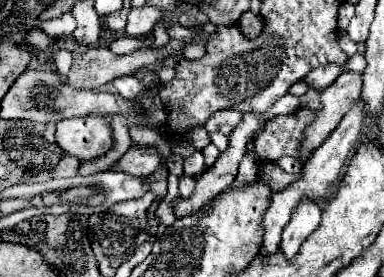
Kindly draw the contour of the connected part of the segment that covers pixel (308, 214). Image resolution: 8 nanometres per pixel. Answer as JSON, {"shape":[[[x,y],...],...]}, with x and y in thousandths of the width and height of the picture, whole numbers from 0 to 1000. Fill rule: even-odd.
{"shape":[[[784,726],[784,740],[763,762],[758,798],[737,827],[727,906],[737,928],[758,935],[773,921],[784,877],[831,819],[836,805],[836,747],[815,740],[810,726]]]}

